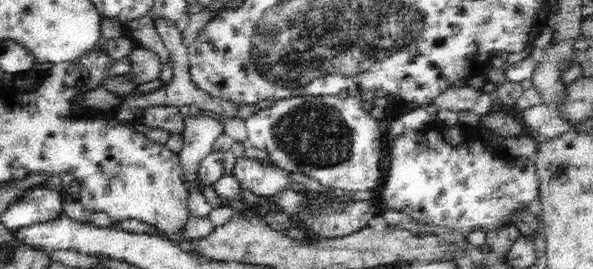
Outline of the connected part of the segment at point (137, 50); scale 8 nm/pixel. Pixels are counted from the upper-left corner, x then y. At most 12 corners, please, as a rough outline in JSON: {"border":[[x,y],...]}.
{"border":[[138,43],[126,59],[124,76],[135,83],[155,81],[161,73],[159,55]]}

